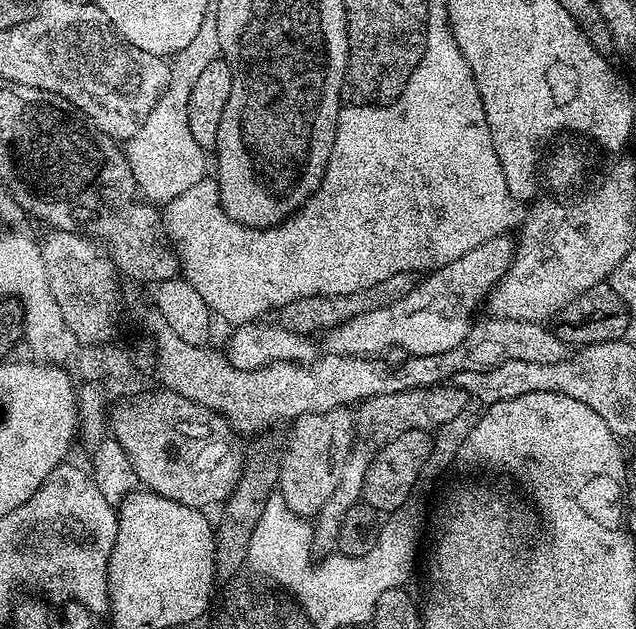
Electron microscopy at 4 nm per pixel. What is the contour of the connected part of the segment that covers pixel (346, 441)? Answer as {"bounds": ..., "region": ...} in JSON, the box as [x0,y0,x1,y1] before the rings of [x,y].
{"bounds":[277,407,356,519],"region":[[[347,407],[317,411],[295,418],[289,429],[291,438],[285,441],[277,493],[285,499],[289,511],[314,519],[340,482],[345,461],[356,444],[355,418]]]}

